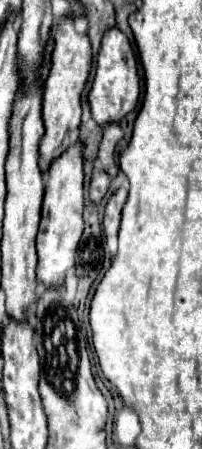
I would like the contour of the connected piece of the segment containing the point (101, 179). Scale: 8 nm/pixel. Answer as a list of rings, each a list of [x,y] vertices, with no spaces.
[[[94,170],[94,174],[92,174],[92,182],[90,182],[90,198],[92,198],[92,202],[102,202],[102,198],[106,196],[106,192],[108,192],[108,188],[110,188],[110,178],[108,178],[108,174],[106,172],[102,172],[102,170]]]

